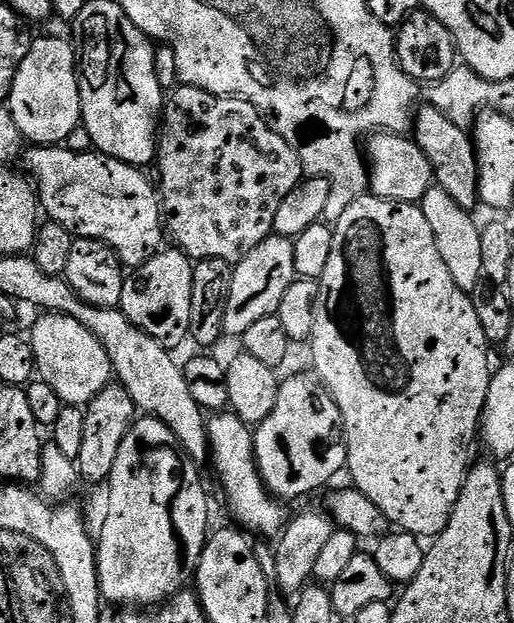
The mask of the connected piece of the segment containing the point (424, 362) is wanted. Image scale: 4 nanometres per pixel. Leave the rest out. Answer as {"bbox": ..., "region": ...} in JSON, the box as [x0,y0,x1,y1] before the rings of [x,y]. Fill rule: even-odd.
{"bbox":[310,194,494,538],"region":[[[371,194],[354,201],[350,210],[346,210],[346,214],[334,222],[334,250],[330,252],[330,262],[326,262],[326,270],[320,275],[319,281],[320,297],[314,318],[314,334],[310,341],[314,350],[312,366],[344,419],[344,438],[348,449],[347,475],[352,475],[354,487],[378,506],[385,521],[390,520],[401,531],[421,538],[435,538],[449,524],[453,506],[461,494],[472,462],[470,454],[479,435],[480,418],[484,413],[486,394],[490,390],[494,371],[493,365],[488,365],[490,345],[482,330],[482,322],[478,322],[472,297],[461,290],[450,270],[446,270],[446,262],[442,262],[442,254],[438,254],[438,242],[434,242],[434,230],[430,230],[430,222],[426,222],[426,214],[422,214],[420,207],[390,202]]]}

